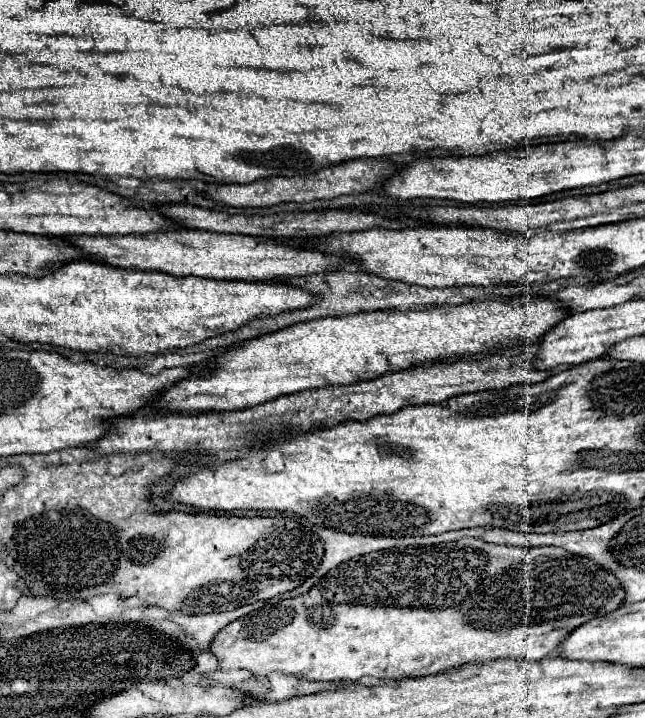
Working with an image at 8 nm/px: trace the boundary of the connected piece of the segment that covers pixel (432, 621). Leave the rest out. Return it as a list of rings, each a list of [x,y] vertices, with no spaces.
[[[452,532],[438,534],[438,536],[424,536],[418,540],[418,546],[402,546],[402,548],[390,548],[380,552],[364,554],[362,558],[352,558],[348,562],[342,562],[334,570],[330,570],[318,584],[314,584],[308,592],[290,598],[280,600],[276,604],[260,608],[260,612],[250,612],[244,618],[238,618],[230,622],[226,628],[222,628],[214,640],[208,646],[208,652],[212,652],[218,660],[218,670],[248,670],[254,676],[268,676],[272,672],[280,674],[292,674],[292,676],[304,676],[312,682],[342,682],[352,680],[358,682],[360,678],[376,678],[389,684],[395,684],[404,678],[420,678],[420,676],[434,676],[442,672],[450,672],[456,668],[462,668],[466,664],[484,664],[490,660],[500,658],[530,658],[530,660],[542,660],[548,654],[556,652],[560,642],[568,632],[578,628],[580,624],[592,620],[598,614],[612,612],[618,608],[624,600],[624,592],[620,590],[620,584],[614,576],[606,574],[596,562],[572,556],[560,548],[542,546],[542,548],[520,548],[520,546],[498,546],[488,544],[480,538],[456,538],[452,540]]]

